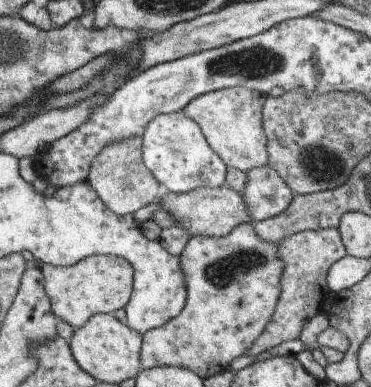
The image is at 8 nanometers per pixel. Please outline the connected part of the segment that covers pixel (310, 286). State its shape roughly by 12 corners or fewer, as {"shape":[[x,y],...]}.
{"shape":[[337,229],[282,238],[280,293],[257,356],[323,311],[326,274],[346,255]]}

